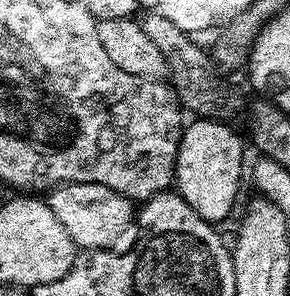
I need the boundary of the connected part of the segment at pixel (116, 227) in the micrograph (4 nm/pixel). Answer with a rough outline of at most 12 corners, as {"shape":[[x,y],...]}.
{"shape":[[70,181],[47,194],[73,246],[115,250],[138,233],[131,197]]}

